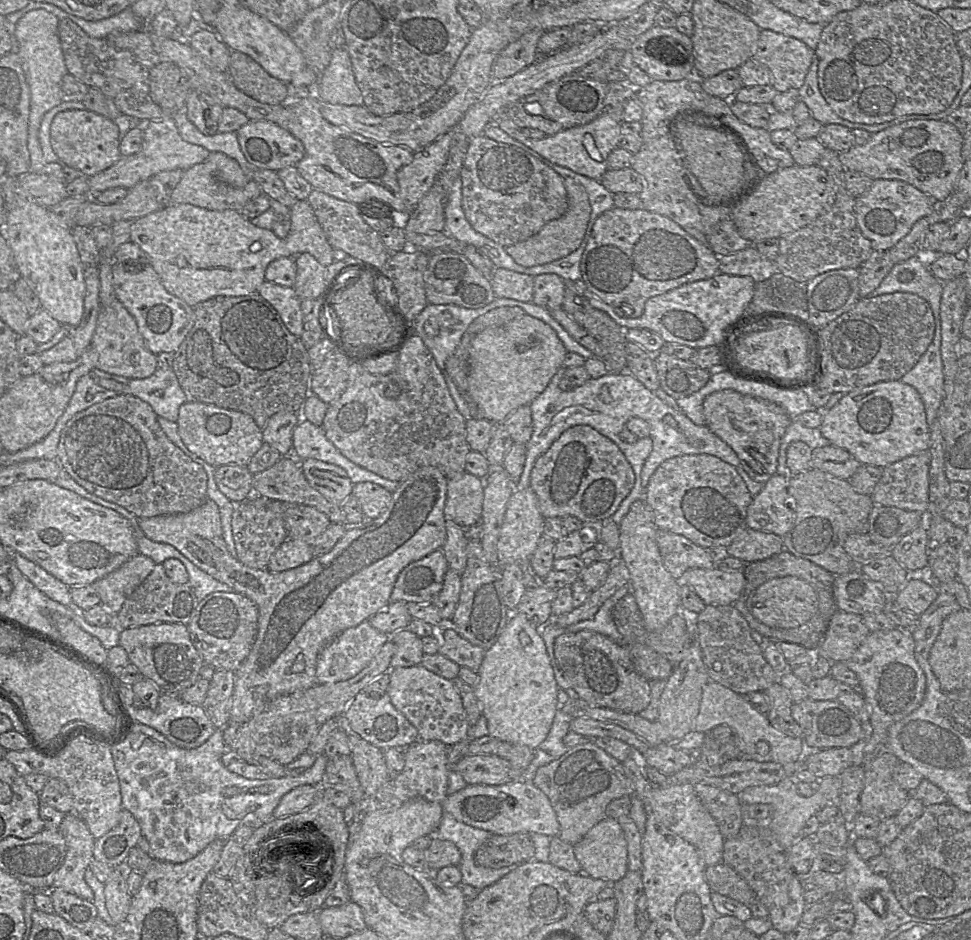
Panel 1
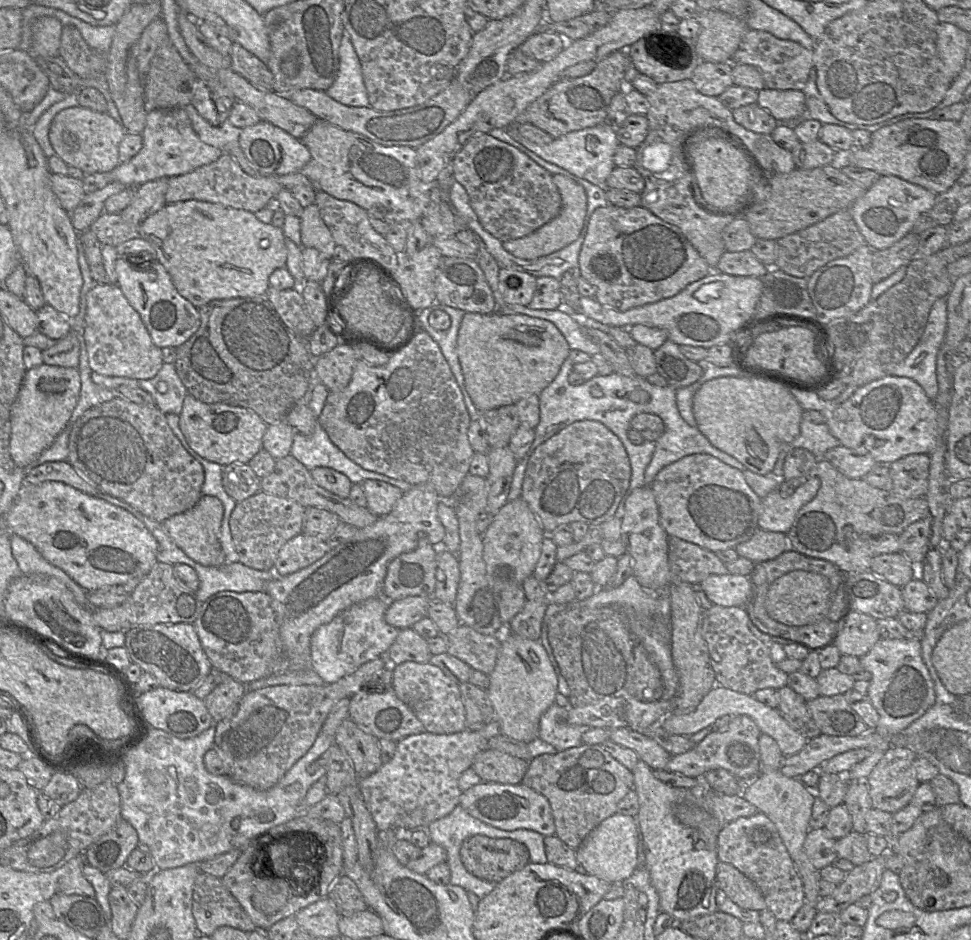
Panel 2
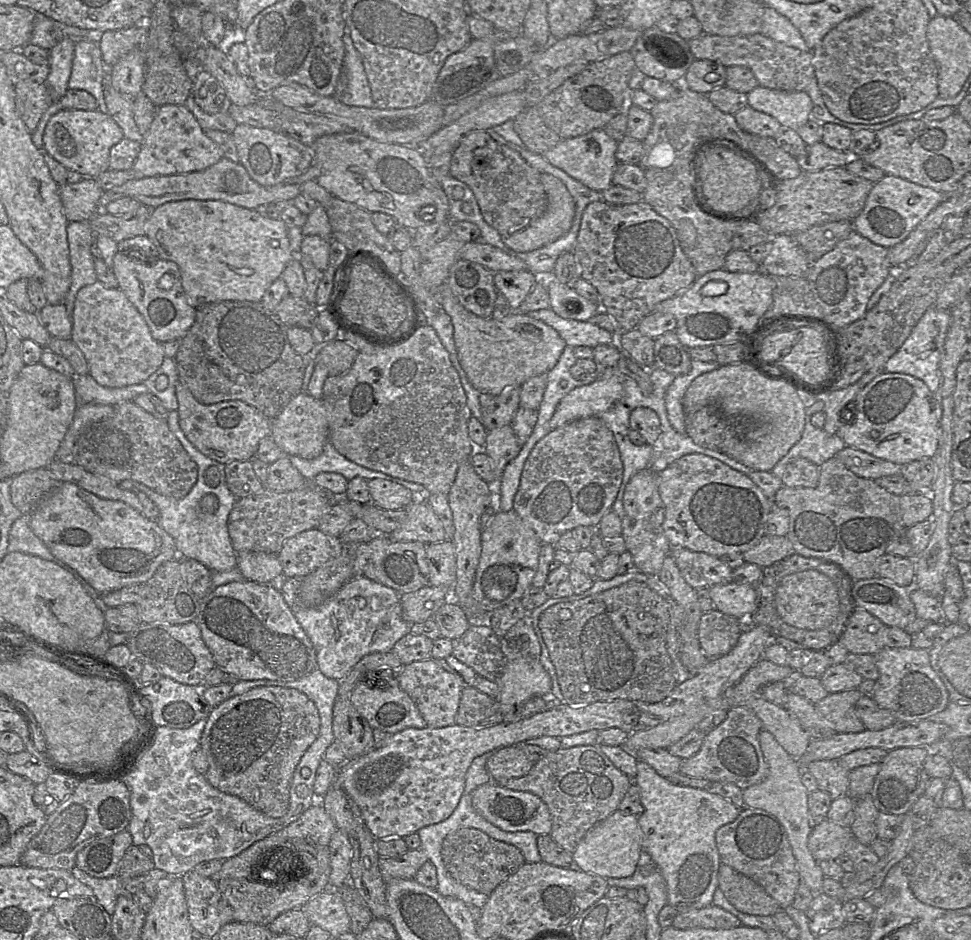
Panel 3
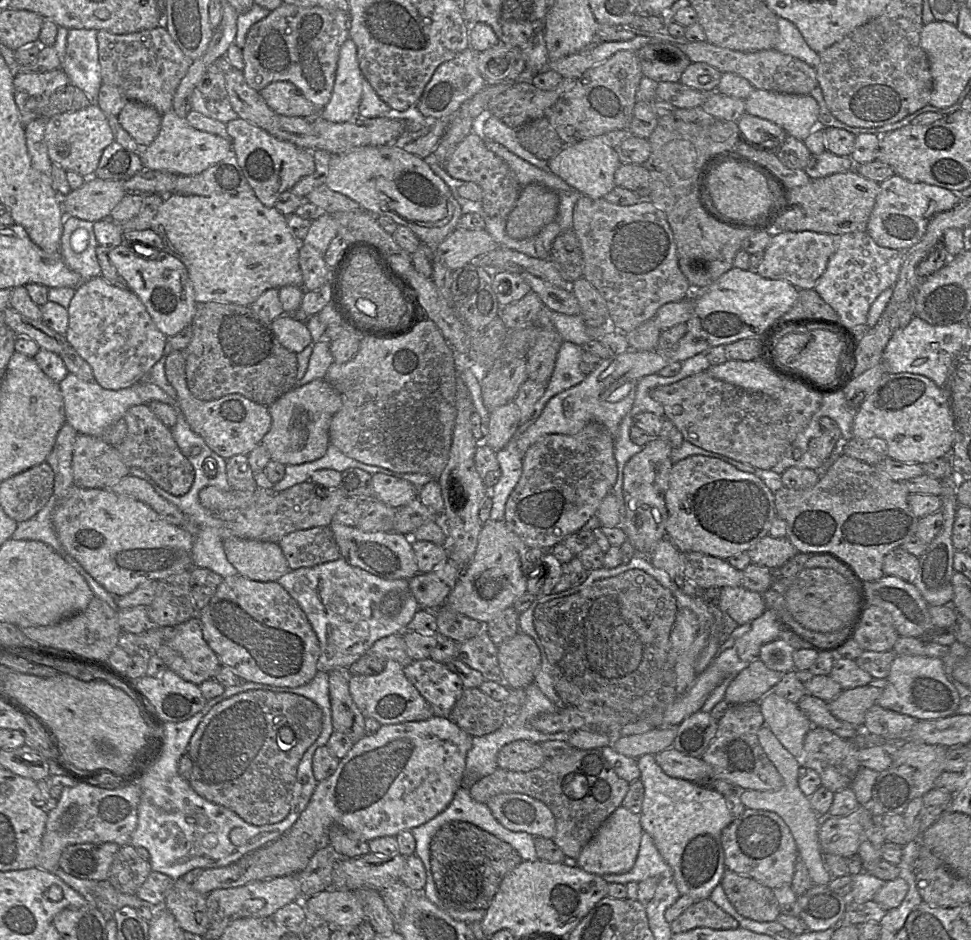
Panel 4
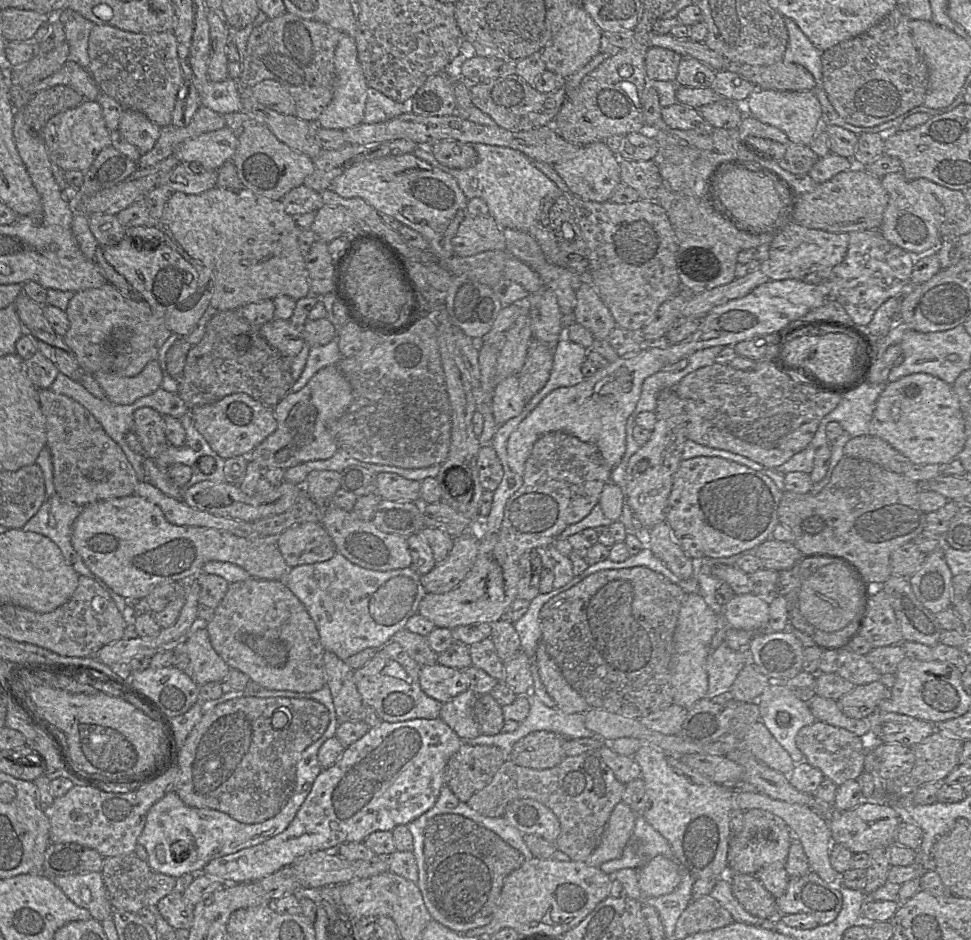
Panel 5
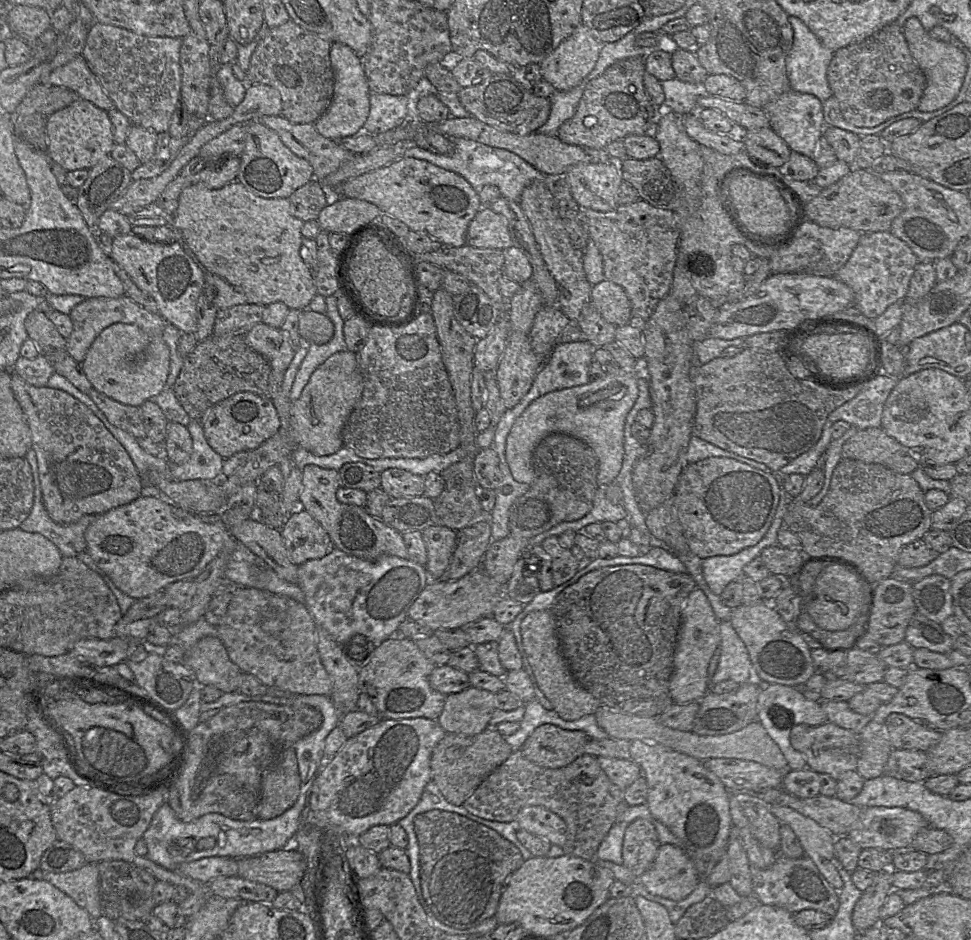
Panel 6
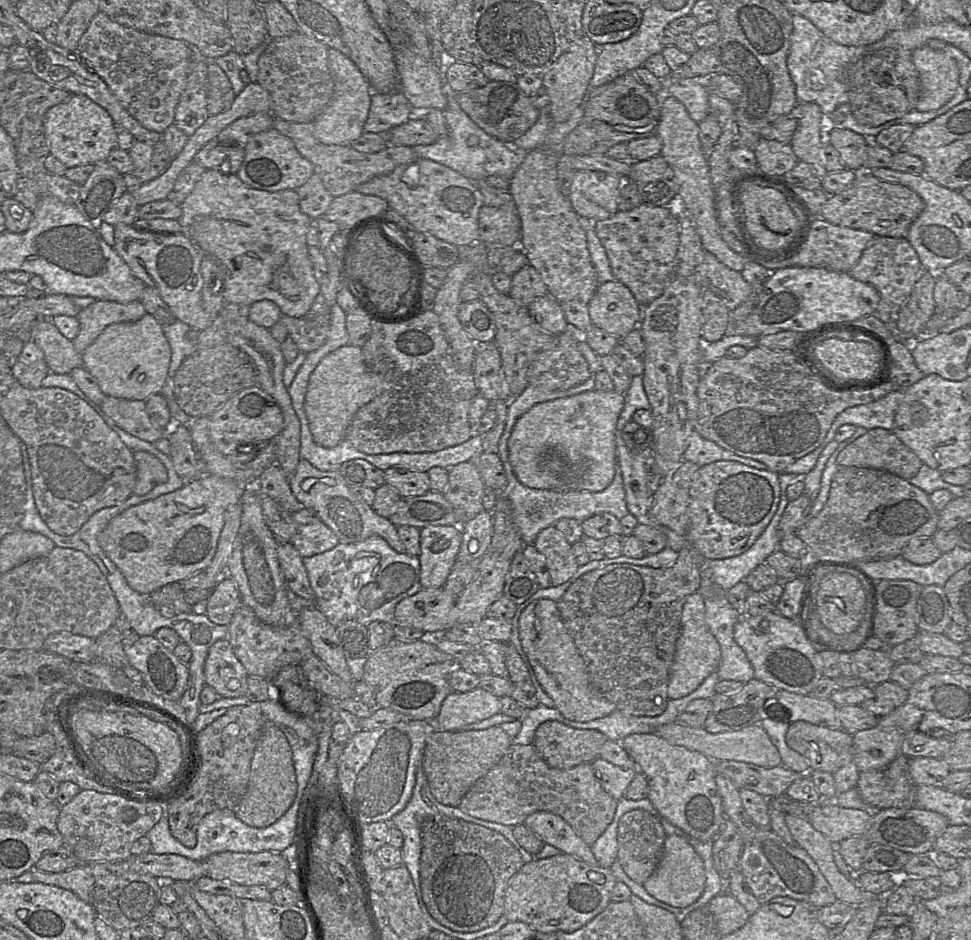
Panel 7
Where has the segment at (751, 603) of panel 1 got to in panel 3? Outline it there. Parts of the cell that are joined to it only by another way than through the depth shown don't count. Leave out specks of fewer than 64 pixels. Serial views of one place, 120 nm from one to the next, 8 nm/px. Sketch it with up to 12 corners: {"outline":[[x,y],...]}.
{"outline":[[827,575],[785,576],[775,594],[787,624],[818,630],[839,613]]}

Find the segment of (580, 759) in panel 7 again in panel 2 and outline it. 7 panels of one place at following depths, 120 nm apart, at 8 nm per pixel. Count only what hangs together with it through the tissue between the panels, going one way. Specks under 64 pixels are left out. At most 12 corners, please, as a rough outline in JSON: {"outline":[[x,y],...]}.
{"outline":[[487,749],[471,768],[483,782],[521,784],[527,760]]}

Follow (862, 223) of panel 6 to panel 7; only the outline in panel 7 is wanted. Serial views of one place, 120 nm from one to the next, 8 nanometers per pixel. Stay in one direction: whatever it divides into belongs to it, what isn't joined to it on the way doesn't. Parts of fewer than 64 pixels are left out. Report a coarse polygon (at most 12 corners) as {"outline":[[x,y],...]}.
{"outline":[[854,172],[818,217],[906,238],[925,207],[906,186]]}

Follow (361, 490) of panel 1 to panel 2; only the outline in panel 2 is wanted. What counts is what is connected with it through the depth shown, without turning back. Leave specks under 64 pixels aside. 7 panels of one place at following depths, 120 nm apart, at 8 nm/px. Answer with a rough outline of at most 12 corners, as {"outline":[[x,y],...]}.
{"outline":[[367,479],[361,483],[367,508],[380,517],[403,495],[389,483]]}

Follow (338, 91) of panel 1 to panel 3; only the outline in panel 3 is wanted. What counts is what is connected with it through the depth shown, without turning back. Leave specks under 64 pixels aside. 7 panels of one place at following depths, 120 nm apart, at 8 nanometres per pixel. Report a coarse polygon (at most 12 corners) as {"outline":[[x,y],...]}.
{"outline":[[347,28],[345,88],[338,100],[376,108],[361,57]]}

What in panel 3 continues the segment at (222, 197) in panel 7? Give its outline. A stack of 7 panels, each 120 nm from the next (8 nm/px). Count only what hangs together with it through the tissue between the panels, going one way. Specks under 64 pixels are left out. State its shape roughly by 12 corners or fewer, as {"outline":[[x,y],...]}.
{"outline":[[217,200],[152,208],[189,303],[261,302],[288,227]]}

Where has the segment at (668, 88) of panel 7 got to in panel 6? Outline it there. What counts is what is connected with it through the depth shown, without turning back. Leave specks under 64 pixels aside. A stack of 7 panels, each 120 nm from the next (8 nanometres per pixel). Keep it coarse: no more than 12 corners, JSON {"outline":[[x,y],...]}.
{"outline":[[676,77],[660,83],[663,108],[679,116],[697,112],[703,83]]}

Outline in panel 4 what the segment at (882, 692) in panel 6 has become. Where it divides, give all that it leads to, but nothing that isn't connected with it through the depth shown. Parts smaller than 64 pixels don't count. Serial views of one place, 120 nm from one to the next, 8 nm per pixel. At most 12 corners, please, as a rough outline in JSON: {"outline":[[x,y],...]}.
{"outline":[[846,689],[827,703],[837,719],[862,730],[883,689]]}

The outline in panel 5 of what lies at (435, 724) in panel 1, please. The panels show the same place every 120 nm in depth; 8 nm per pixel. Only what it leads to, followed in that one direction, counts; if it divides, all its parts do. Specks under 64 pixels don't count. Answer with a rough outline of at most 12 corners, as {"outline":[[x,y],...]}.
{"outline":[[421,666],[419,683],[442,704],[469,689],[462,670]]}

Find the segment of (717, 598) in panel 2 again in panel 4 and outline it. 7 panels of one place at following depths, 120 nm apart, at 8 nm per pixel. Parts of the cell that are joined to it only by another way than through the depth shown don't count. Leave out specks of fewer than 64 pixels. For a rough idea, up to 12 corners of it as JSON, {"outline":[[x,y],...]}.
{"outline":[[721,588],[720,610],[738,625],[767,608],[763,593]]}

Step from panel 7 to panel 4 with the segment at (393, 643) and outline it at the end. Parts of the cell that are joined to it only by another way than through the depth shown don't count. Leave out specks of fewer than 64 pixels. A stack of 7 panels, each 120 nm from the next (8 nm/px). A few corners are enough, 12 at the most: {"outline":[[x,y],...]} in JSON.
{"outline":[[386,660],[375,675],[348,675],[365,718],[424,721],[430,704]]}

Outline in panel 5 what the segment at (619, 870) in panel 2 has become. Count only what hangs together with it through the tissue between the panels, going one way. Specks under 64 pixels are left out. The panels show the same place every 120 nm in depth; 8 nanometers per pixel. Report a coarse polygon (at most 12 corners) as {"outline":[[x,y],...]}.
{"outline":[[618,803],[598,846],[591,867],[621,857],[637,814]]}

